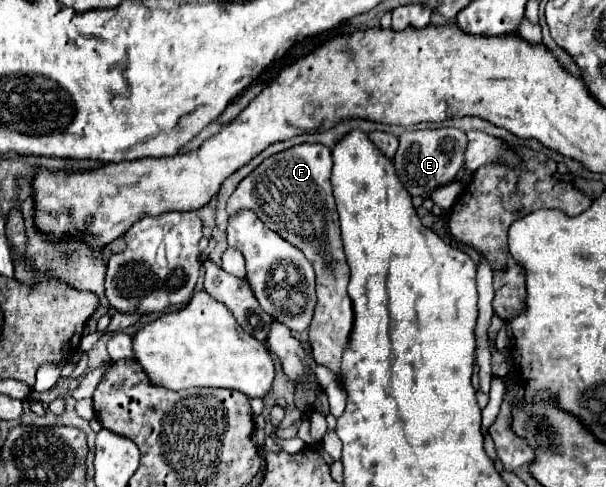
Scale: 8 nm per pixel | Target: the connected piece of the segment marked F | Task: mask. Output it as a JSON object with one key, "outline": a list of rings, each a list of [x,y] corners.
{"outline":[[[292,146],[284,152],[266,158],[256,170],[252,170],[230,196],[226,210],[228,214],[234,214],[242,208],[254,210],[268,228],[272,228],[286,242],[296,246],[312,262],[316,272],[318,298],[310,324],[312,356],[318,366],[326,366],[338,378],[342,372],[342,352],[346,350],[354,326],[354,308],[346,290],[350,282],[350,266],[346,262],[340,240],[340,224],[330,188],[330,170],[332,156],[328,146]]]}

